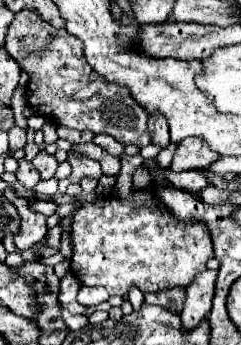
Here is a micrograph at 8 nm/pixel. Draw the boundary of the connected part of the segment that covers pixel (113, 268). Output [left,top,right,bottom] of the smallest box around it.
[71,190,213,296]

